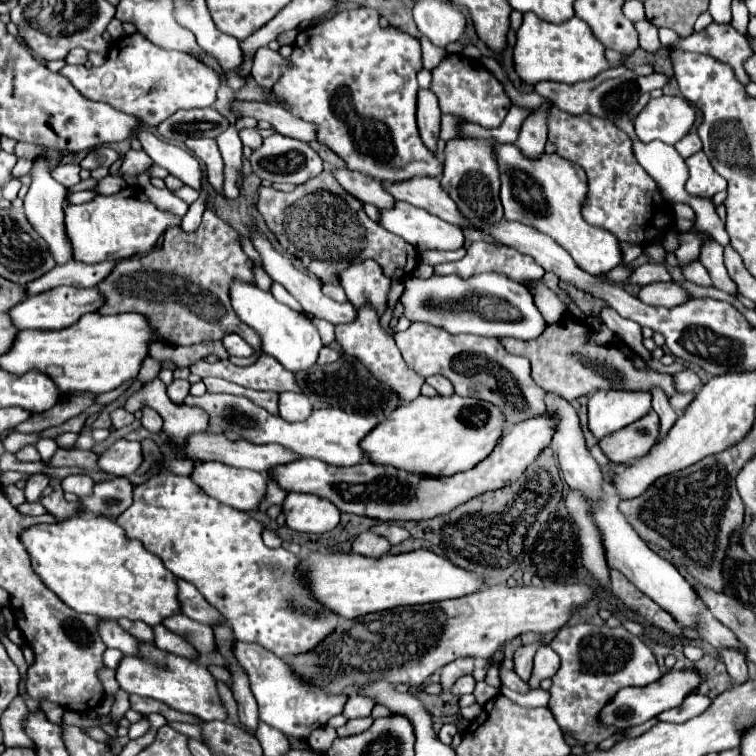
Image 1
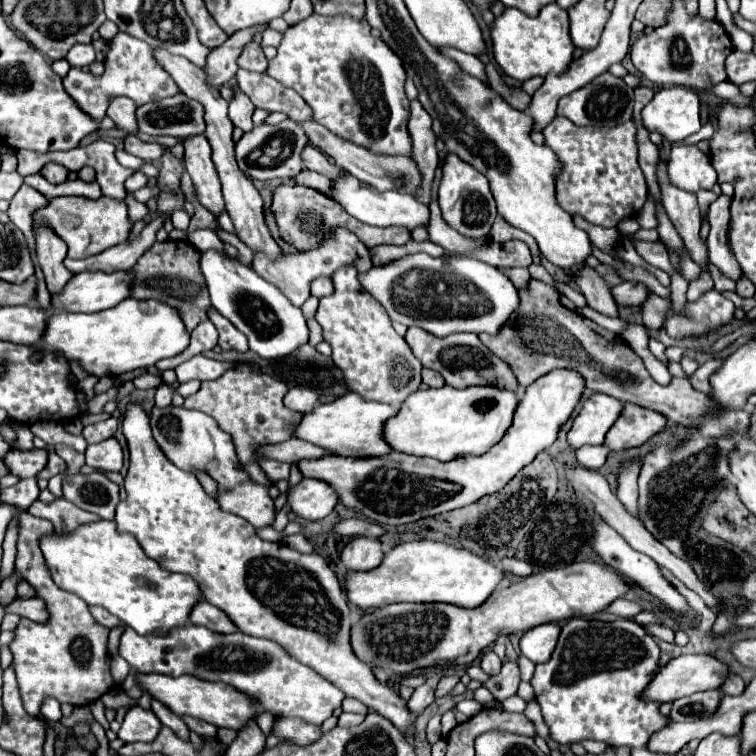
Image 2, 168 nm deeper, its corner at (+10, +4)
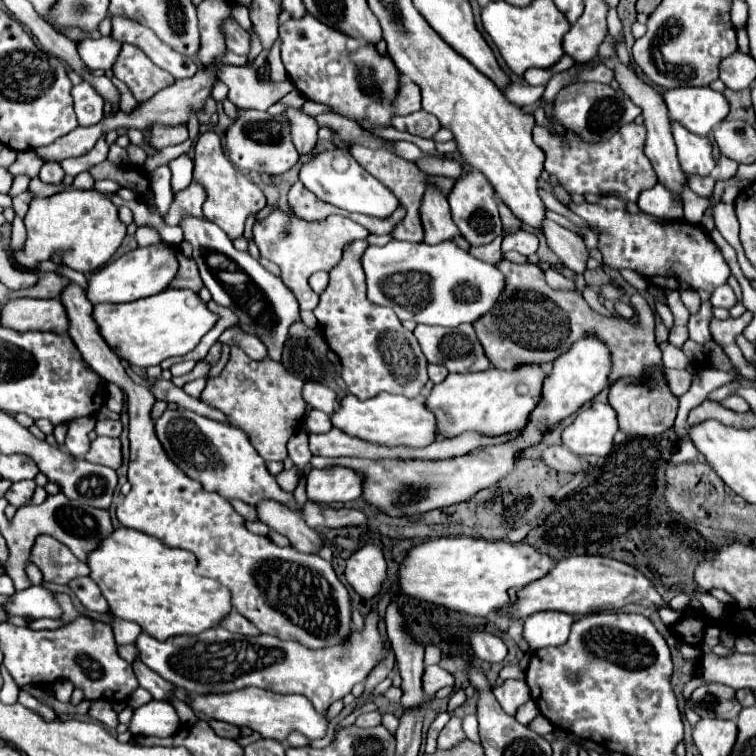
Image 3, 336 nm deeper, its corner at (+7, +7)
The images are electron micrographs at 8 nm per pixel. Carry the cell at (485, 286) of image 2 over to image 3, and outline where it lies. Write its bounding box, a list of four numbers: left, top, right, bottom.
[360,239,504,327]

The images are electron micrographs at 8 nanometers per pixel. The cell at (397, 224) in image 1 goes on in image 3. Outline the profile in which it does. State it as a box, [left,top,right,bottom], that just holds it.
[298,149,400,217]

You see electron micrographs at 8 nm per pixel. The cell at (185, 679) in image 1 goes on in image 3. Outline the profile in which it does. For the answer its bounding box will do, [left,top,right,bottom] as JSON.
[190,687,328,741]

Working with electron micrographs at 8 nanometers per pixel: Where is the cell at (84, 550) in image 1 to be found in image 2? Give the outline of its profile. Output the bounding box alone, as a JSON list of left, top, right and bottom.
[39,520,201,634]

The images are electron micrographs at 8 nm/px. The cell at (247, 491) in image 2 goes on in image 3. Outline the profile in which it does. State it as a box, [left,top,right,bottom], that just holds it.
[256,501,324,555]

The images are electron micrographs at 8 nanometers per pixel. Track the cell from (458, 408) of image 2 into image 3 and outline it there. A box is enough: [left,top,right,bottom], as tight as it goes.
[426,365,552,439]

